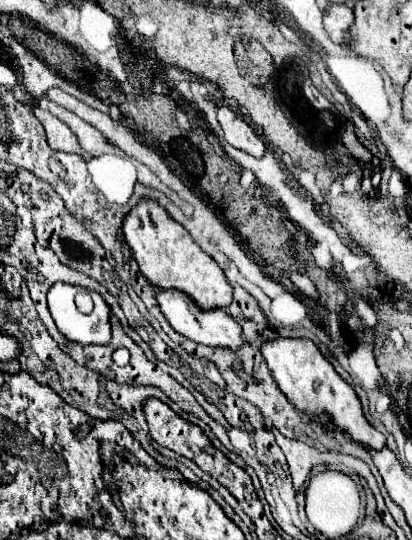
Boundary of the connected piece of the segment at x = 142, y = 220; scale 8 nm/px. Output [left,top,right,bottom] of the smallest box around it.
[123,197,233,307]

